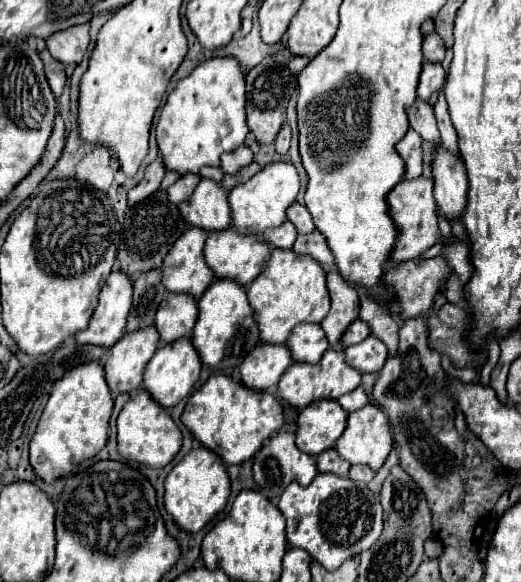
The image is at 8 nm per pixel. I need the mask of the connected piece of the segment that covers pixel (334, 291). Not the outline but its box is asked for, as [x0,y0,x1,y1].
[320,270,360,346]

